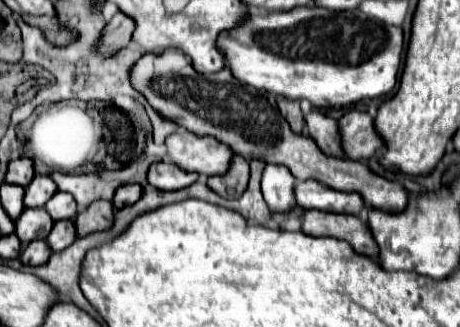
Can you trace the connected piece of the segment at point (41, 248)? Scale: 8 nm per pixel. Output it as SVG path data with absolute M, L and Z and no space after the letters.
M30 241L20 253L20 261L22 265L42 265L44 261L48 261L50 253L52 251L48 249L48 245L44 245L44 241Z

